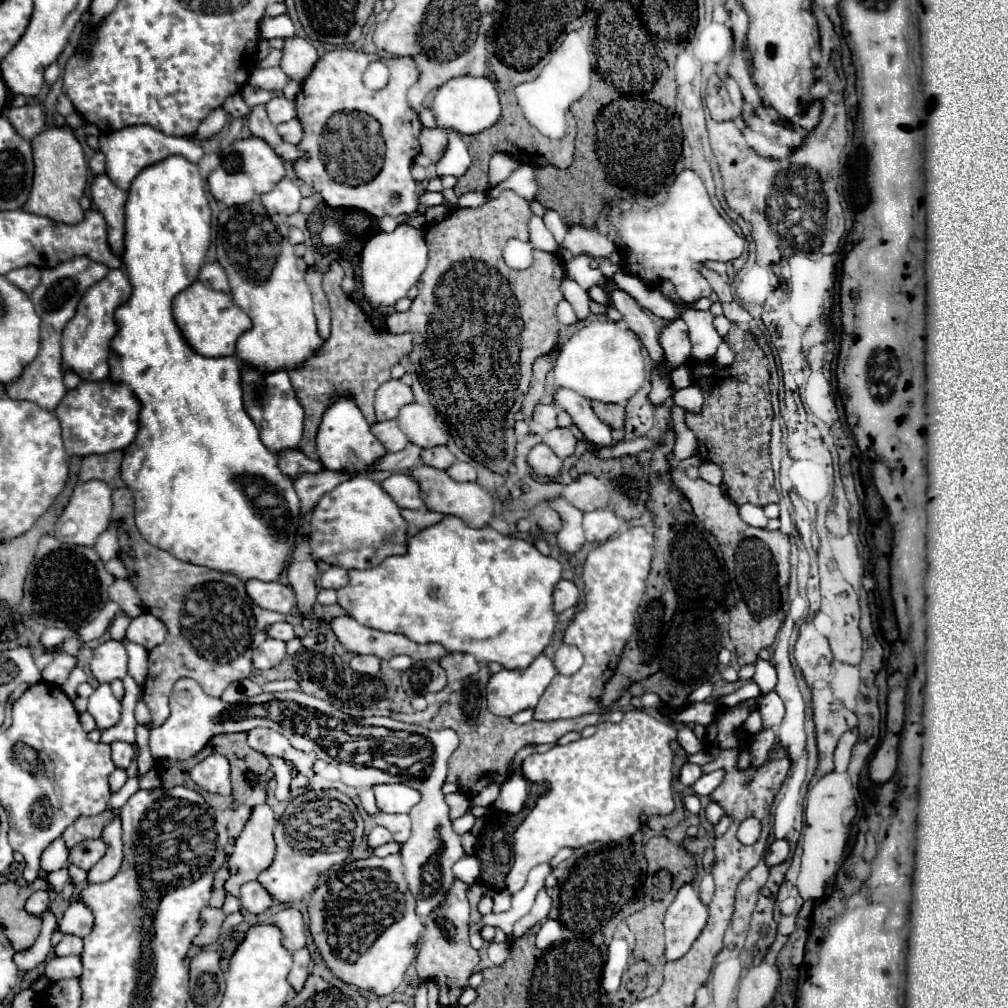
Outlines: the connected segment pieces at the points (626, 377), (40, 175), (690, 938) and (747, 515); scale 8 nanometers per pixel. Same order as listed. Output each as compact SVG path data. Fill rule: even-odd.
M596 319L580 327L562 345L552 373L556 387L572 389L590 401L622 403L628 401L642 385L651 380L652 366L653 362L642 356L642 344L636 333L620 327L610 319Z
M48 127L44 133L38 133L32 139L34 153L34 183L28 201L24 203L24 211L50 217L58 223L80 223L84 219L84 211L80 207L80 197L86 189L88 167L84 159L84 149L78 143L76 135L68 127Z
M692 883L678 889L674 903L666 911L666 959L680 959L702 933L708 919L708 907L700 901Z
M742 505L740 507L740 517L754 527L766 527L768 525L768 517L764 515L762 507L756 507L756 505Z

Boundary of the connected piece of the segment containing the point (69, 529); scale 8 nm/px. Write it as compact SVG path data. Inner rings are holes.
M86 481L74 487L74 493L56 521L56 539L74 545L94 545L98 535L104 533L110 525L112 515L112 491L104 481Z

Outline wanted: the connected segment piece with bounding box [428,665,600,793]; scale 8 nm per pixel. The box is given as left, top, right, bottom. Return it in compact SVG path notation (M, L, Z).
M480 667L480 671L476 675L472 675L468 679L468 687L466 691L460 693L452 693L450 701L444 703L438 711L438 717L434 717L428 723L428 729L454 729L460 737L460 745L458 749L452 753L450 757L450 773L448 773L448 781L458 783L462 791L472 791L472 793L480 793L480 789L474 787L476 781L480 781L484 775L494 773L490 779L486 779L486 783L504 783L508 779L510 773L510 761L512 757L528 743L532 741L558 741L562 735L566 735L568 731L582 731L588 725L598 725L600 715L582 715L576 719L566 719L566 721L530 721L526 725L514 725L510 719L506 717L498 717L494 713L490 713L484 703L484 689L486 683L490 679L490 671L488 667Z

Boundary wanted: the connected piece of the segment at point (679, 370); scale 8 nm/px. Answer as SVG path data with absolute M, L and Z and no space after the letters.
M680 365L676 367L672 373L670 373L670 381L672 381L672 387L674 389L684 389L690 385L690 369L686 365Z

